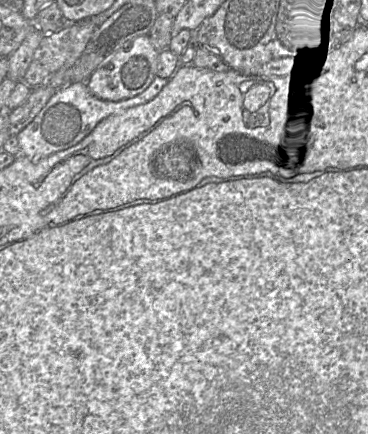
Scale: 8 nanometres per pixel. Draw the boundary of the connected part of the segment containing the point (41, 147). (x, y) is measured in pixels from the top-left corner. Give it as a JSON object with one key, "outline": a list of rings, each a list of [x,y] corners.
{"outline":[[[156,76],[150,86],[141,94],[116,102],[95,97],[85,82],[68,83],[66,86],[57,89],[33,121],[16,135],[20,146],[20,155],[36,162],[53,153],[70,148],[90,134],[103,119],[152,100],[160,93],[167,82],[168,79]]]}

